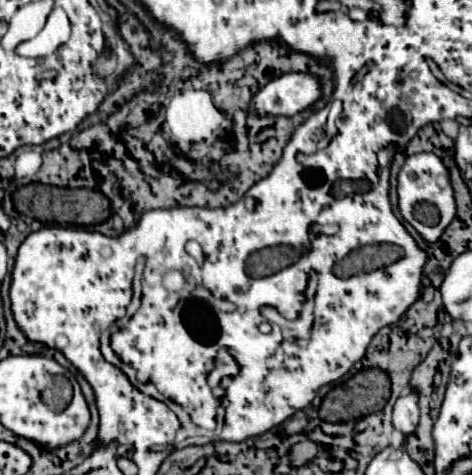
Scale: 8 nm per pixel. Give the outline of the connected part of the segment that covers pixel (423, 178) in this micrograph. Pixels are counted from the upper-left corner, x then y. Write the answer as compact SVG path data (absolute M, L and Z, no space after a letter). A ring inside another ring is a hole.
M420 152L420 154L414 154L406 160L406 164L402 166L400 174L398 174L398 198L400 198L400 212L402 212L402 218L406 222L410 222L420 234L424 240L428 242L436 242L444 228L452 222L452 218L456 216L456 204L454 204L454 196L452 196L452 186L450 186L450 174L448 174L448 168L442 164L442 160L432 154L432 152ZM418 202L430 202L430 204L436 204L438 212L440 212L440 222L436 226L428 226L420 220L416 220L414 216L414 206Z

